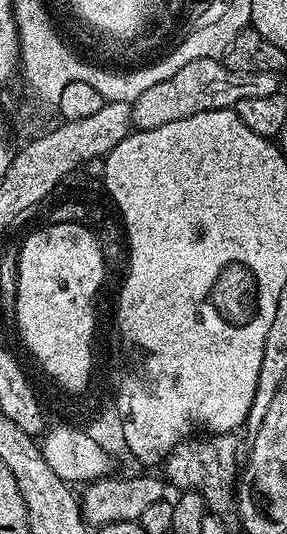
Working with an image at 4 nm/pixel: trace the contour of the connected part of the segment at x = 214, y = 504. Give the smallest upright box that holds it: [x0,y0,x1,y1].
[163,433,239,515]

